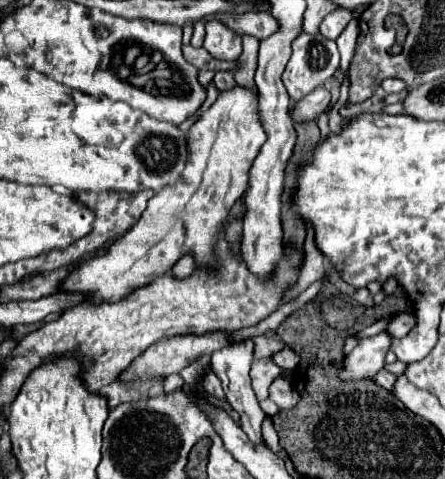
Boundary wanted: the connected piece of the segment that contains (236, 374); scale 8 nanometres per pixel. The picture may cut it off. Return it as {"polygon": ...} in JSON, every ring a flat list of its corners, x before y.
{"polygon":[[252,340,240,342,240,344,232,344,230,348,222,348,222,352,214,352,212,354,212,370,222,380,222,388,224,388,228,404,240,414,242,430,248,434,248,438,254,444,264,444,264,438,262,438,264,410,258,406,258,400,256,400,256,396,252,392,252,386,250,386,250,374,248,374,250,372,250,364,252,364,252,352,254,352]]}

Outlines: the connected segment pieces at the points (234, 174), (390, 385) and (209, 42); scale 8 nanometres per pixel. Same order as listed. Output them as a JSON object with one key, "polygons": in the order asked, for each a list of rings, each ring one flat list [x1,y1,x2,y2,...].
{"polygons":[[[244,86,222,90,218,100,188,130,188,142,190,160,182,182,174,184,174,188,164,188,150,198,138,224,134,224,126,236,112,242,104,256,88,260,78,272,72,272,62,286,64,290,90,292,96,302,120,300,126,292,168,272,188,250,194,250,196,264,214,262,214,244,222,238,222,234,218,236,218,228,226,220,232,204,244,194,248,170,258,156,260,146,266,142,258,94]],[[380,370,378,374,374,374,372,380,374,380,378,386,386,388,388,392,392,392,392,390,394,390,394,384,396,384,396,376,390,374,390,372,386,372,386,370]],[[218,20,206,22,204,48,218,60,236,60,242,54,242,38]]]}

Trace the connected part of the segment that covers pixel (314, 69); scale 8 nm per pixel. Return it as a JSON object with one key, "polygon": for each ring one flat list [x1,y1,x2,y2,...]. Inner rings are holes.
{"polygon":[[300,34,292,42,292,56,282,74,290,100,298,102,308,92,334,76,340,64,336,42,320,34]]}

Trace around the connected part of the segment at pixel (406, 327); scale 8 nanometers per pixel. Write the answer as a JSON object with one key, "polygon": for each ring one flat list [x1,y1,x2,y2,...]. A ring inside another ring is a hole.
{"polygon":[[406,310,406,312,400,312,400,314,388,324,386,330,390,332,390,336,394,336,394,338,402,338,402,336,406,336,414,326,416,326,414,310]]}

